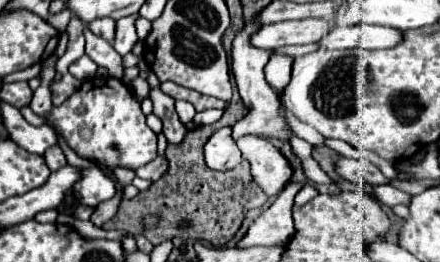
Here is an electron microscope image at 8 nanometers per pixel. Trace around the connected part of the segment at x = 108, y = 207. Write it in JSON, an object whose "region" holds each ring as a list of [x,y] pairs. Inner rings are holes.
{"region":[[[116,192],[116,196],[114,196],[114,198],[110,198],[110,200],[102,202],[102,204],[98,204],[98,206],[94,208],[92,218],[90,218],[90,220],[92,220],[92,224],[94,224],[94,226],[98,226],[98,228],[102,228],[102,224],[104,224],[104,222],[108,222],[108,220],[116,214],[120,200],[122,200],[122,196],[120,196],[120,192]]]}

